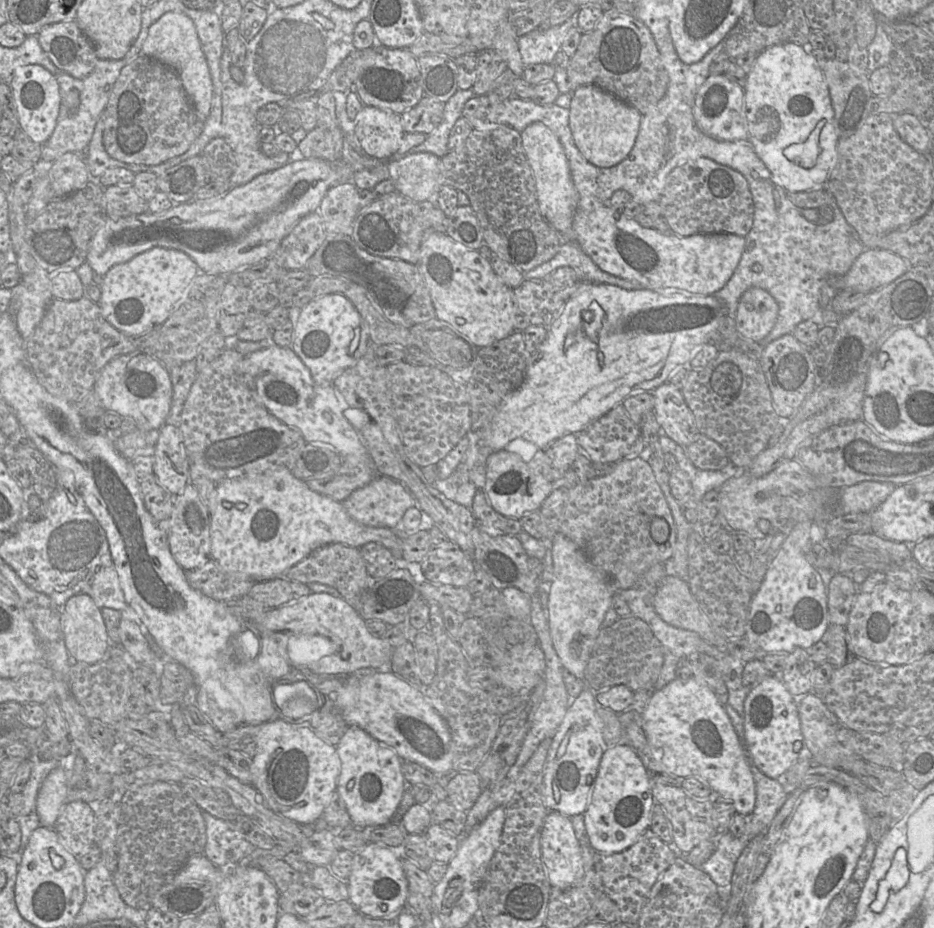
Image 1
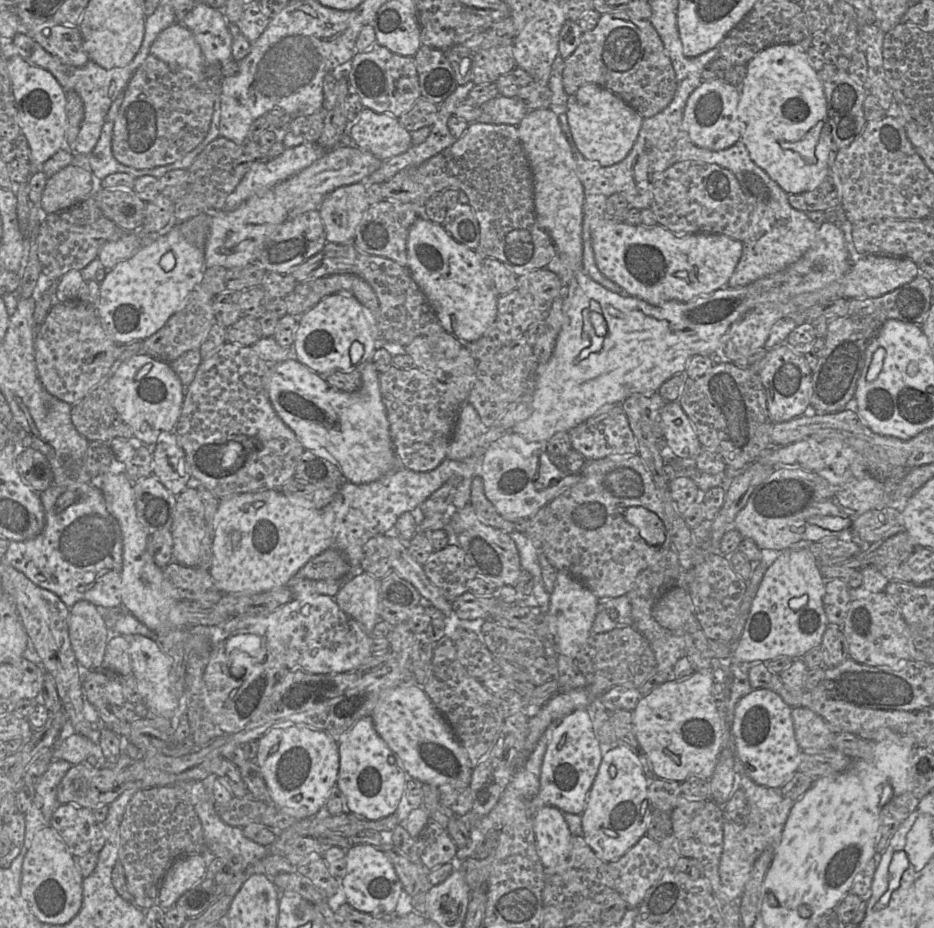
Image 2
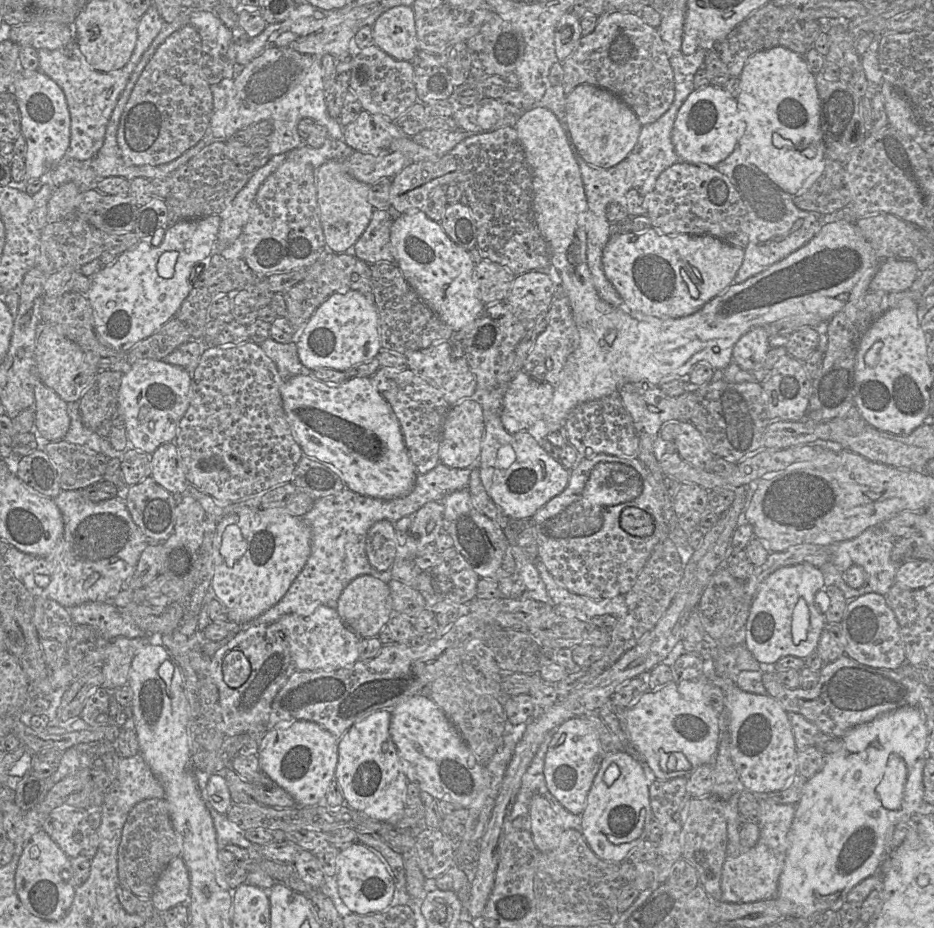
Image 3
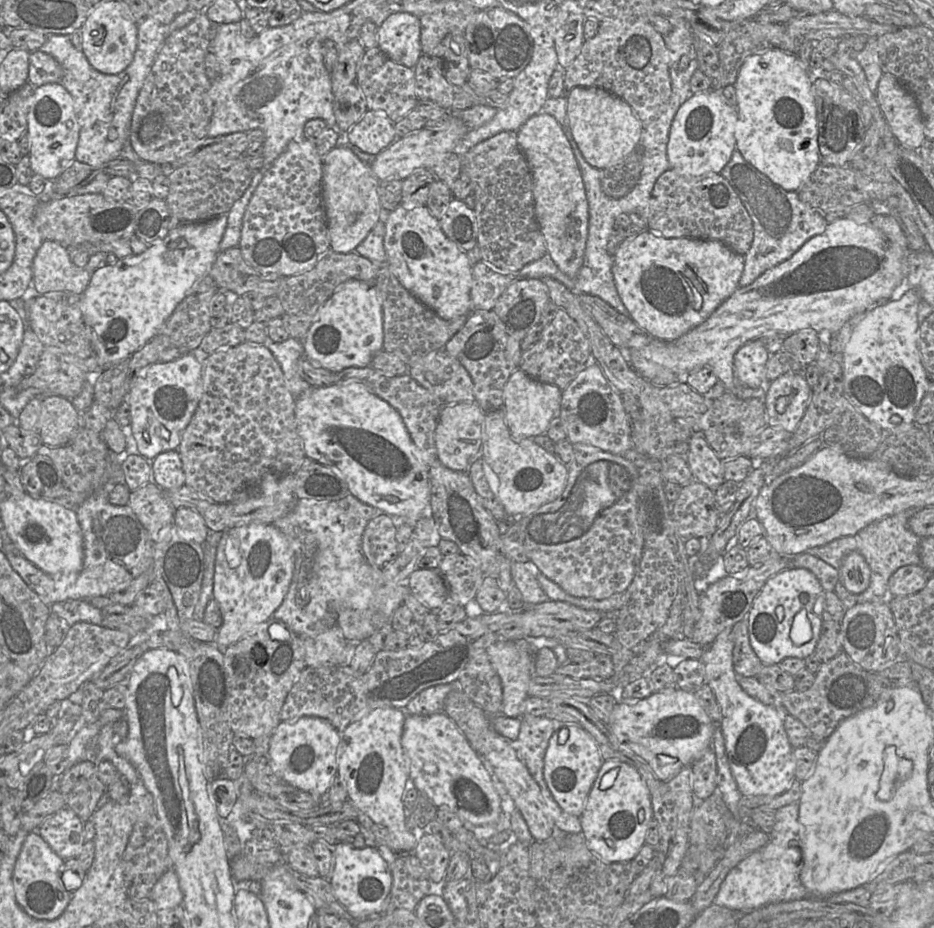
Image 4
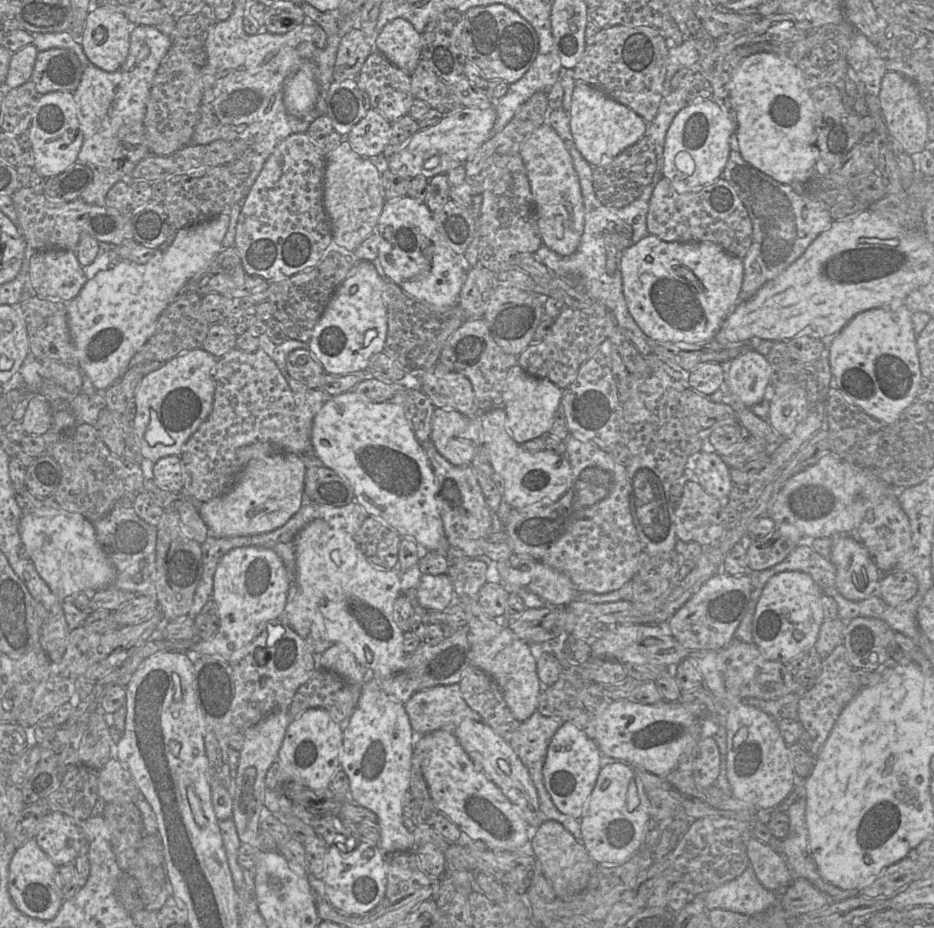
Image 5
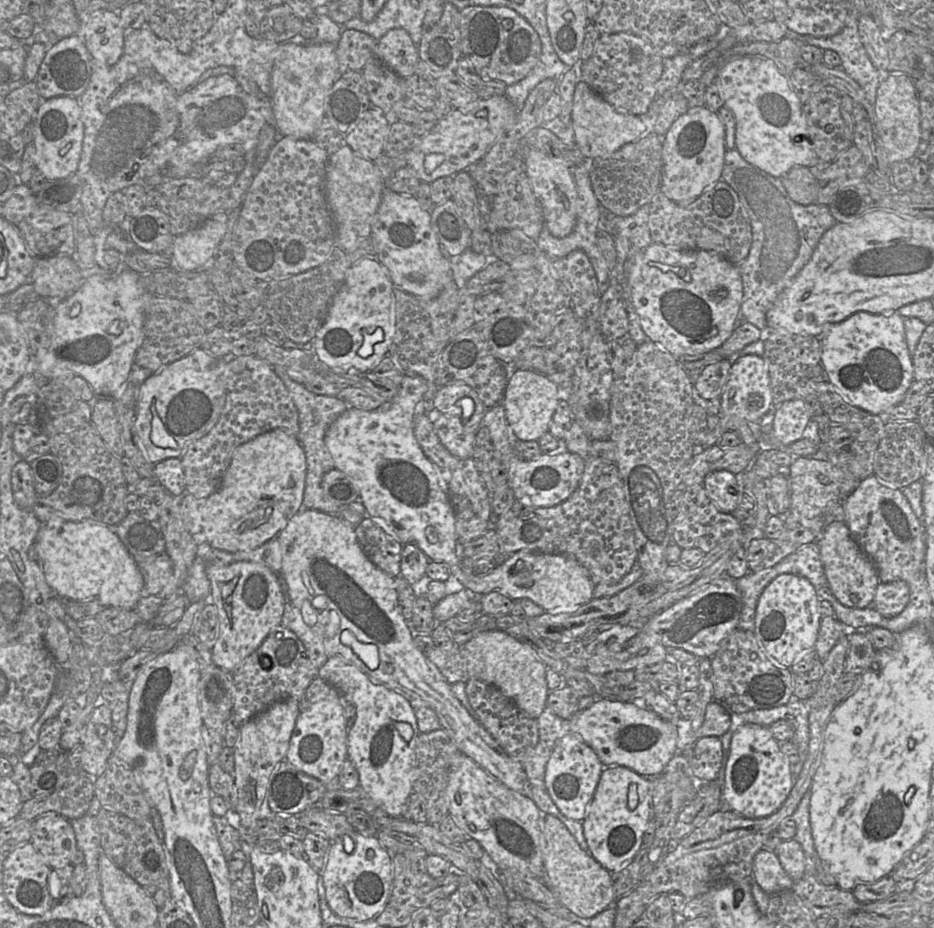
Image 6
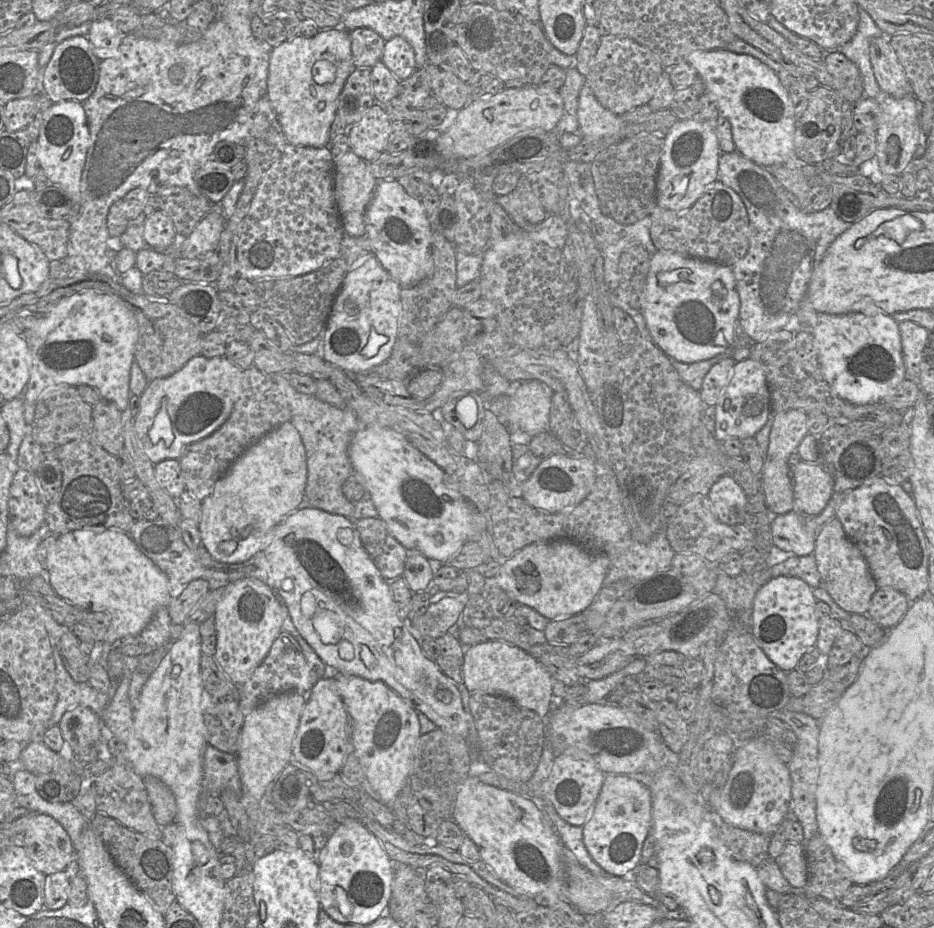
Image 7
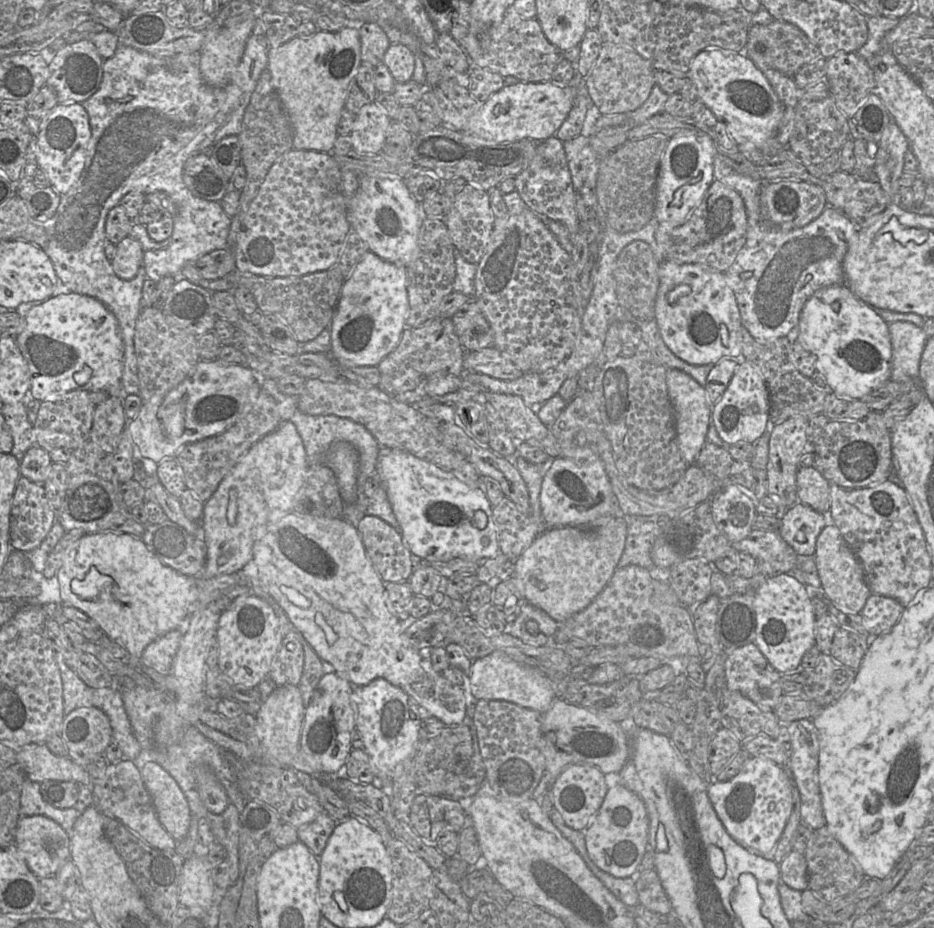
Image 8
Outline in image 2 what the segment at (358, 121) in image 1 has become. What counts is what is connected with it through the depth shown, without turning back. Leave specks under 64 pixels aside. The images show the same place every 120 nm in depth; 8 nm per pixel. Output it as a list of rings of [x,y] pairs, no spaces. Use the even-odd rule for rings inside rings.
[[[363,108],[350,130],[354,144],[384,161],[412,146],[411,134],[391,114]]]

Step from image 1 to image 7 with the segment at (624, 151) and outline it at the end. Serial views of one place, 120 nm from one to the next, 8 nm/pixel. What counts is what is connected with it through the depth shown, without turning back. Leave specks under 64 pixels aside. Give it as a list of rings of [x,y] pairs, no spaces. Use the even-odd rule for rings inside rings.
[[[587,84],[582,87],[579,94],[578,122],[579,134],[585,138],[618,135],[626,125],[620,116],[600,104]]]

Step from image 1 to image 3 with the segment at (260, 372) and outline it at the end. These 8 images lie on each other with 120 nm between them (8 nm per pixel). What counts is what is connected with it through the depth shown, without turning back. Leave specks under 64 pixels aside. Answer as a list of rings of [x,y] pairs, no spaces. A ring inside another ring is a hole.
[[[299,374],[283,382],[281,386],[281,397],[283,409],[286,414],[292,434],[296,442],[300,445],[303,454],[332,467],[339,473],[341,479],[345,483],[346,488],[358,494],[379,499],[398,498],[406,495],[411,491],[418,474],[406,449],[399,421],[390,404],[376,389],[370,377],[353,377],[347,379],[341,384],[327,384],[325,382],[317,380],[310,374]]]

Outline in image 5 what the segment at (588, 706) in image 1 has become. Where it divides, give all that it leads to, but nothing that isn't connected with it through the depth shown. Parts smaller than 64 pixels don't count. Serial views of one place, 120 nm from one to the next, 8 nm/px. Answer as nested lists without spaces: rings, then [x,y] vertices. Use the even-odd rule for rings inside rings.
[[[565,722],[556,731],[547,749],[543,776],[545,788],[561,813],[580,820],[601,770],[601,756],[595,740],[574,724]]]

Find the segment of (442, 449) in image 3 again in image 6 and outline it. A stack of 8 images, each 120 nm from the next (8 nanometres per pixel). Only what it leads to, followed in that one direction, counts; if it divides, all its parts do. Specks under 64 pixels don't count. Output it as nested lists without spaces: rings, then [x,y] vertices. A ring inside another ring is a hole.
[[[437,413],[433,426],[439,440],[453,456],[472,458],[476,434],[466,431],[458,417]]]

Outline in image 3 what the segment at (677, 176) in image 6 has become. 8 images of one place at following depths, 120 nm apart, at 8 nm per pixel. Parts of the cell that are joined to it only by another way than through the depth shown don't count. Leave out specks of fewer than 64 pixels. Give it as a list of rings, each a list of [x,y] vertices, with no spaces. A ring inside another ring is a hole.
[[[706,86],[694,90],[679,109],[672,130],[672,144],[680,161],[716,167],[738,146],[743,134],[744,122],[739,119],[736,98],[724,88]]]

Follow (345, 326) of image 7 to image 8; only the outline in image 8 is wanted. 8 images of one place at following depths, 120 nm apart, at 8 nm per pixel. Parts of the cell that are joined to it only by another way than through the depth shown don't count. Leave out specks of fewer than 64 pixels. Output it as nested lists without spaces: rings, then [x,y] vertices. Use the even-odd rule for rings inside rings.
[[[367,251],[341,288],[330,323],[329,355],[355,366],[378,366],[399,344],[409,313],[406,266],[381,259]]]

